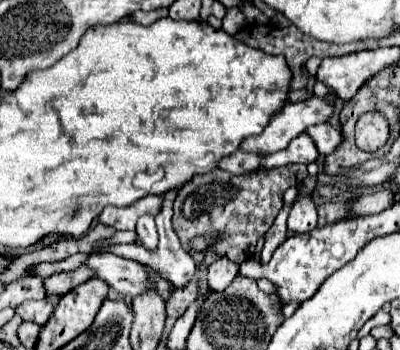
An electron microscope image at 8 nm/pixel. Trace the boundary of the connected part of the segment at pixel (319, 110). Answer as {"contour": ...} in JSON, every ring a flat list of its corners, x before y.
{"contour":[[329,92,327,100,313,96,305,102,285,104,283,110,271,116,269,124,261,134,245,138,239,144,239,150,251,154,271,154,283,150,297,134,305,132,309,126,327,122,333,114,333,102,335,94]]}

